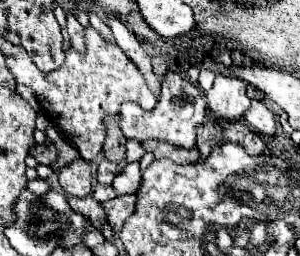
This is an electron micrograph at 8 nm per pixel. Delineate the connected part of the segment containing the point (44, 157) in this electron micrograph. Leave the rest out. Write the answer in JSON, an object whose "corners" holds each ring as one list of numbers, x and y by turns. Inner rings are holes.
{"corners":[[46,141,44,145,34,145,34,151,30,151,30,155,38,161,38,163,44,163,44,165,50,165,54,163,56,159,56,149,50,141]]}

